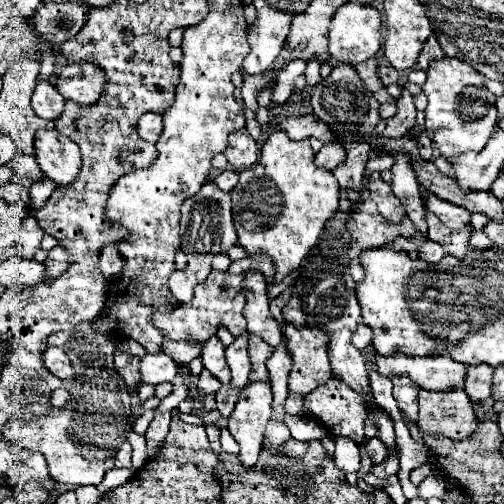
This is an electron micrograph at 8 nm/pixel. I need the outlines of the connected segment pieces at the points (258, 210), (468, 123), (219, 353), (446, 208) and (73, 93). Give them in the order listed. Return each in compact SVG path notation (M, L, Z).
M278 130L270 134L260 150L258 164L240 172L240 182L232 190L232 216L234 226L238 232L240 246L246 248L250 254L268 254L276 262L276 282L282 282L292 270L300 266L304 256L316 244L320 232L324 230L326 222L332 220L334 212L338 210L338 182L334 180L330 170L318 168L314 164L314 150L308 140L290 140L286 132Z
M450 56L432 60L426 74L428 80L422 88L428 98L426 130L434 134L432 146L438 148L446 158L460 156L468 150L480 152L496 128L496 110L472 110L472 88L482 86L482 74L476 72L470 64Z
M212 336L210 340L204 342L204 346L202 346L202 362L204 362L204 368L212 376L216 376L222 384L230 382L230 368L228 368L226 360L224 360L224 346L216 336Z
M434 194L426 196L424 206L430 208L430 212L434 212L442 220L442 224L446 224L452 230L460 230L460 228L470 226L470 212L468 210L464 210L460 206L454 206L446 200L440 200Z
M68 62L56 82L58 92L80 106L94 104L106 90L106 74L90 62Z

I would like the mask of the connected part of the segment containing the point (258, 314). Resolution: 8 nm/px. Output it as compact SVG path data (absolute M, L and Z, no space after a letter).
M248 270L242 280L242 292L246 292L246 306L242 310L248 320L248 332L260 336L272 348L282 342L282 328L270 316L268 288L260 270Z

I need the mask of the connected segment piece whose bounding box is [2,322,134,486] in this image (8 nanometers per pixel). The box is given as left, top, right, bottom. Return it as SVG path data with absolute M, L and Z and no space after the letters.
M82 322L74 332L56 332L48 338L50 346L62 348L74 368L74 378L70 384L70 402L64 408L50 410L48 414L24 420L14 418L2 428L4 440L10 444L40 450L46 456L50 478L60 484L100 484L104 474L114 468L114 456L118 446L132 432L132 398L122 376L114 368L114 338L110 334L98 334L92 322Z

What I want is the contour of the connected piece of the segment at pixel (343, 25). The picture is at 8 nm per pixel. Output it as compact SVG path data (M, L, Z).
M352 2L336 10L330 22L330 56L336 62L358 64L368 58L374 58L380 48L382 48L382 14L374 6L360 6Z

